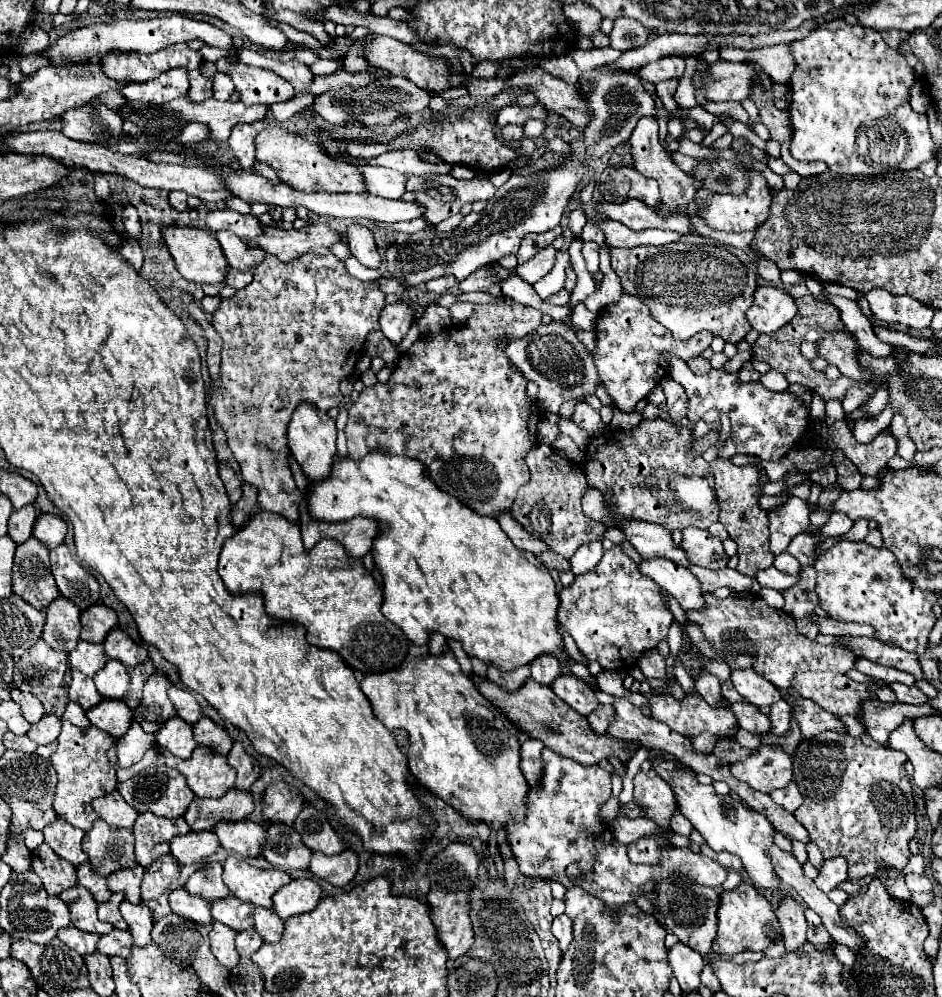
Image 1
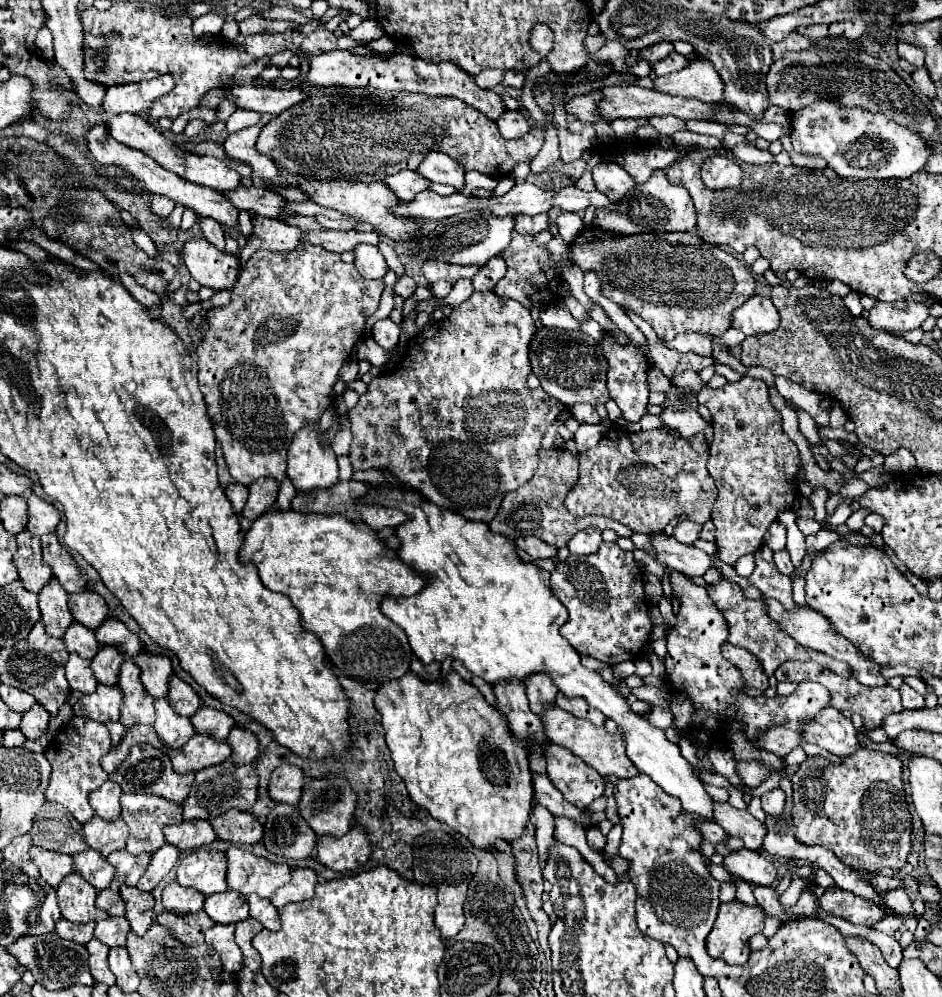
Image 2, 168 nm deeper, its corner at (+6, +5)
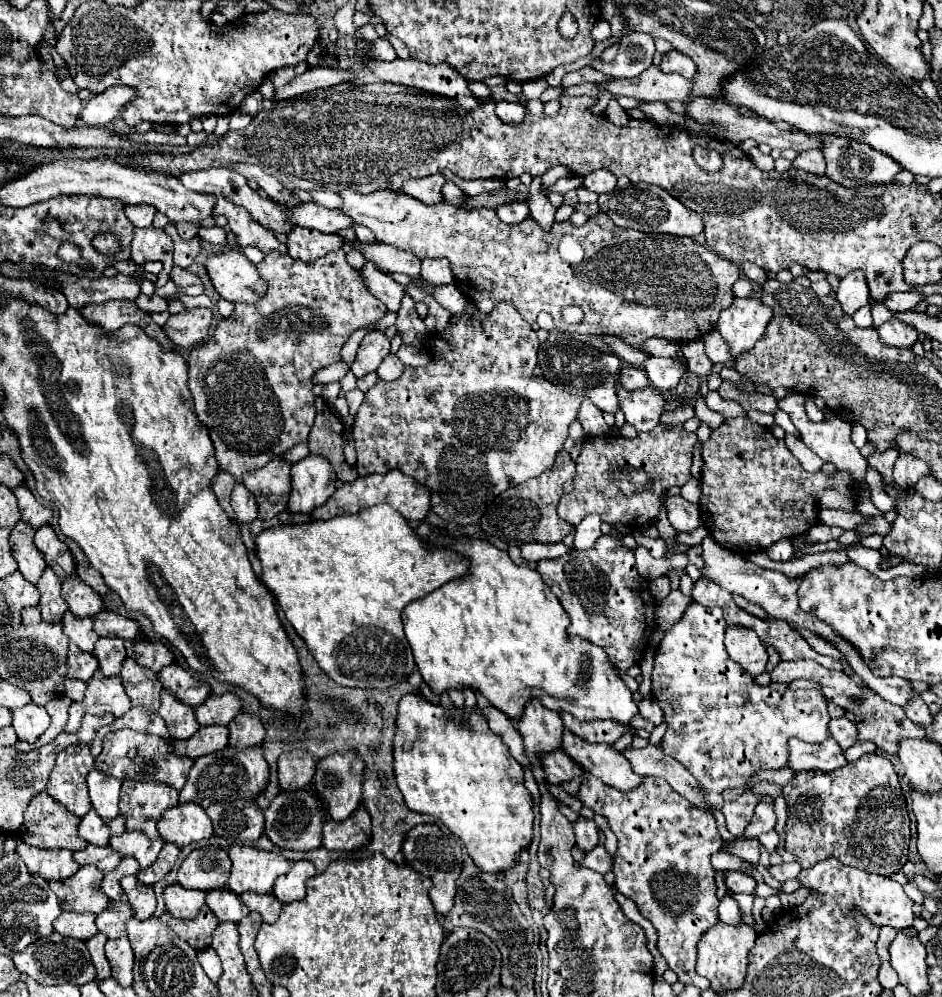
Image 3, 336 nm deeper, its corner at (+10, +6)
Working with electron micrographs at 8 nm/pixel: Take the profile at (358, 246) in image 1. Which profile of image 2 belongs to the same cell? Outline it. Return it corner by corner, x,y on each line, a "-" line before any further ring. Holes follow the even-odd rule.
368,244
358,246
354,250
354,256
356,256
354,266
366,280
378,280
378,278
386,276
386,272
388,272
386,260
376,246
368,246

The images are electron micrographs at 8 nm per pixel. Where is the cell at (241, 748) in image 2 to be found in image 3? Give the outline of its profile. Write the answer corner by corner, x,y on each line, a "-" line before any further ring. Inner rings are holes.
240,713
230,725
230,745
236,749
244,749
244,747
256,747
262,745
264,739
264,727
260,723
258,717
248,715
248,713

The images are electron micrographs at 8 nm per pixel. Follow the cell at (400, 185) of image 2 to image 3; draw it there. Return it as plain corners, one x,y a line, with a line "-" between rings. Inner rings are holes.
432,175
432,177
424,177
424,179
412,179
412,181
404,181
402,185
402,193
426,203
426,205
434,205
442,201
440,189
444,185
444,177
442,175

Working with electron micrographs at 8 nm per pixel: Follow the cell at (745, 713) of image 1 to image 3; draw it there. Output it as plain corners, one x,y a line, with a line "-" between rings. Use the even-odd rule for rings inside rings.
790,739
788,749
790,749
788,767
794,771
802,771
802,769
834,771
846,765
842,749
834,739
826,739
822,743
806,743
800,739

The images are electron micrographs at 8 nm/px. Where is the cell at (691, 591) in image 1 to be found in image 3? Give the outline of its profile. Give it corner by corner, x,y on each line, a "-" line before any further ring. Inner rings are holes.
692,601
682,619
666,631
652,669
652,697
664,711
668,723
662,739
662,751
680,761
706,791
706,801
726,817
726,827
734,837
740,837
754,815
758,799
750,799
752,791
744,793
736,801
724,801
722,791
744,787
758,769
782,769
788,765
788,739
798,737
808,743
822,743
828,739
828,699
818,689
787,689
783,693
770,687
758,687
748,673
734,663
724,649
726,621
722,609
708,609
698,601

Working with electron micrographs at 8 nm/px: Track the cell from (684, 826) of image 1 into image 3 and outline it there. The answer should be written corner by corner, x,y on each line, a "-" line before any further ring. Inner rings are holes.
738,837
738,839
730,841
730,843
724,843
722,845
722,851
730,853
730,855
736,855
740,859
746,859
752,865
756,865
758,859
760,859
760,843
758,843
758,839

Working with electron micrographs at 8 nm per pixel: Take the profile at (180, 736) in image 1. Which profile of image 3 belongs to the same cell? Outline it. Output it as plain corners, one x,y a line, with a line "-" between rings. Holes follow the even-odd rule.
162,691
160,699
162,699
162,705
158,709
158,715
166,721
170,737
174,737
174,739
192,737
200,727
194,717
192,707
180,705
180,701
176,701
168,691

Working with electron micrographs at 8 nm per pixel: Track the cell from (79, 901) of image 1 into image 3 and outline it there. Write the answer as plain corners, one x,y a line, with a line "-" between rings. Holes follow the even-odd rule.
84,865
68,879
50,881
62,911
72,913
102,913
108,907
108,897
100,891
102,873
94,865

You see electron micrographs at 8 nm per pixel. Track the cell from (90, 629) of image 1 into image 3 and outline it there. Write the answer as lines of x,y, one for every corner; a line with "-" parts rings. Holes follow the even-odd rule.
76,575
62,583
62,597
76,617
94,617
104,609
100,595
86,583
82,583

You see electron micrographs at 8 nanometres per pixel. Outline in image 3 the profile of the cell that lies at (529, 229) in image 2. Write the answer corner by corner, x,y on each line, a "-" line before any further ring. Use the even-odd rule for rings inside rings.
516,201
500,205
496,213
504,223
510,223
510,225
520,225
520,221
526,221
528,217
532,217
528,203
516,203

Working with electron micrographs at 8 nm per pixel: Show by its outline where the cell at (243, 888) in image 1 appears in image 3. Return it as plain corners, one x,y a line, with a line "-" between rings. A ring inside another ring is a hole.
232,845
228,855
232,859
228,889
236,895
244,891
270,893
274,881
290,869
290,861
282,855
260,851
250,845

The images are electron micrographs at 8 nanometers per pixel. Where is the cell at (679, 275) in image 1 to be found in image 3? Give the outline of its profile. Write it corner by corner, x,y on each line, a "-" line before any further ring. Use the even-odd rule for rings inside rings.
346,189
338,195
342,197
340,211
352,217
356,223
368,227
378,241
398,249
414,251
420,259
450,259
456,285
470,301
476,303
482,313
490,313
492,307
500,301
510,301
528,323
536,323
538,313
548,311
554,317
556,329
560,331
596,335
614,333
638,349
638,345
648,337
666,337
674,343
702,339
714,329
720,311
734,303
732,285
740,277
738,265
722,259
714,251
708,251
692,237
648,235
634,229
620,229
606,213
590,217
580,227
568,221
554,223
552,231
546,233
534,219
528,219
522,225
506,225
498,219
494,209
480,207
466,211
446,203
424,205
402,191
378,189
364,195
360,191
-
568,305
582,309
584,317
578,325
562,323
562,309

